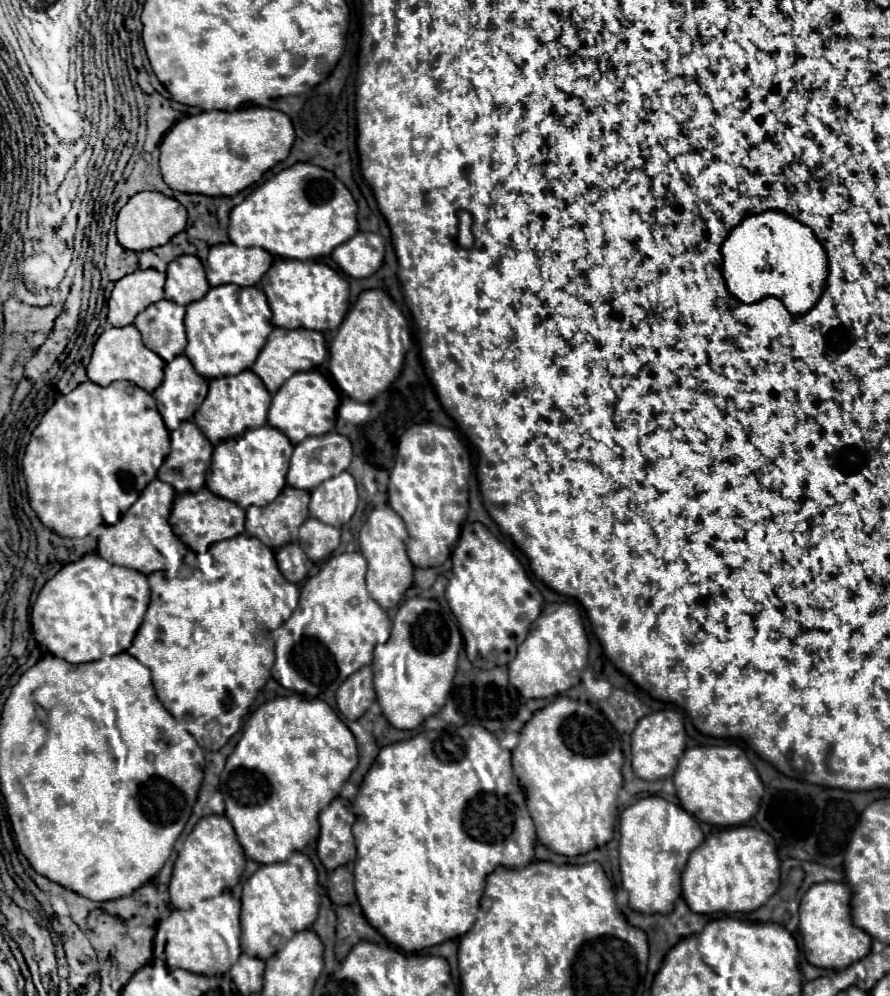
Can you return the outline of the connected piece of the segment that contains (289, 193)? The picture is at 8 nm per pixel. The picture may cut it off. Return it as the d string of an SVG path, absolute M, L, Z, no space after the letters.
M296 163L256 187L232 209L228 236L238 247L262 247L288 259L318 259L358 233L356 211L354 197L334 173L312 163Z

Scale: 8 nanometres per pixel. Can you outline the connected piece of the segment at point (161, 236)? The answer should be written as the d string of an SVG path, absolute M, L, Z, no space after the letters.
M140 191L120 209L116 217L116 235L124 249L146 251L160 245L166 245L176 233L186 227L186 207L172 197L166 197L158 191Z

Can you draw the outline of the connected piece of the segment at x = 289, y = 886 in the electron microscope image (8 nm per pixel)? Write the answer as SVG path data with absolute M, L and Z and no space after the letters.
M294 853L282 863L258 867L258 871L244 883L240 901L242 951L258 959L268 959L274 955L274 951L278 951L278 947L284 947L284 943L290 941L294 933L310 929L316 921L320 907L316 869L304 853Z

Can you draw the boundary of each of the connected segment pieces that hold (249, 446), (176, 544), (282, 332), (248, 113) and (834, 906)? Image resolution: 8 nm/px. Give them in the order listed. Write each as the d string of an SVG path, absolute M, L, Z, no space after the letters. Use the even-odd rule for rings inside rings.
M264 425L258 429L246 431L242 437L222 441L212 455L210 471L206 473L206 487L228 501L234 501L240 507L250 505L268 505L286 485L288 461L292 455L292 443L278 429Z
M160 479L150 481L146 491L142 491L138 501L128 511L124 511L124 515L120 515L122 519L118 519L114 523L116 525L107 527L108 523L104 523L104 517L102 517L102 525L98 525L92 533L88 533L88 535L92 535L96 539L98 553L106 561L110 561L114 565L136 569L136 571L140 571L144 575L150 575L154 571L162 571L166 561L176 561L178 563L186 555L188 547L182 545L182 541L176 535L172 535L172 531L168 527L168 519L170 519L174 497L176 497L174 487L170 487L168 483L162 483ZM164 557L166 557L166 561L164 561Z
M274 327L274 331L270 333L266 345L262 347L252 371L264 381L266 389L274 395L280 385L292 377L298 371L308 371L314 369L318 365L322 365L322 361L326 359L326 343L320 331L308 331L308 329L282 329L282 327Z
M250 107L242 111L204 111L182 117L160 145L160 169L174 191L208 197L236 195L256 183L270 167L288 157L294 143L290 117L276 109Z
M816 883L800 901L800 935L810 965L822 969L846 969L870 953L870 935L850 923L850 891L844 883Z

